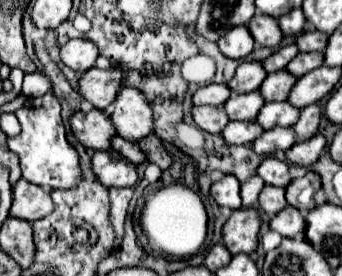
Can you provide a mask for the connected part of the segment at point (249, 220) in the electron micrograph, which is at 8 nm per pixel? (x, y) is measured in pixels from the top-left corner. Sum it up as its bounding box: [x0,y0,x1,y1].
[223,208,261,254]

